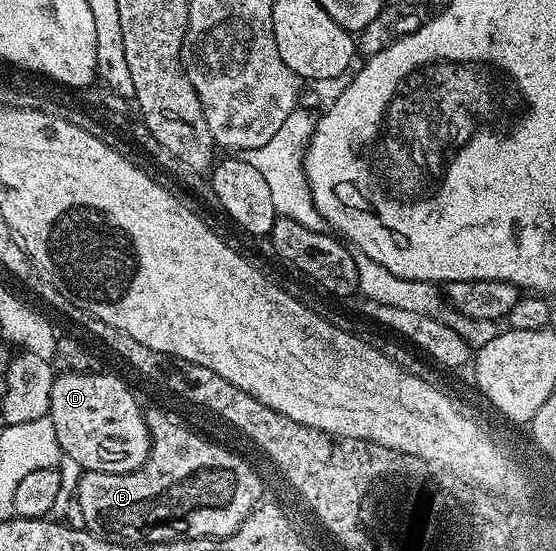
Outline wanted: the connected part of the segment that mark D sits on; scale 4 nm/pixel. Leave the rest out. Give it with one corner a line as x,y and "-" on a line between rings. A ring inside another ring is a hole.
68,372
56,375
53,381
48,417
55,427
62,455
67,460
73,460
84,471
129,473
141,468
150,452
150,432
144,413
132,390
113,374

